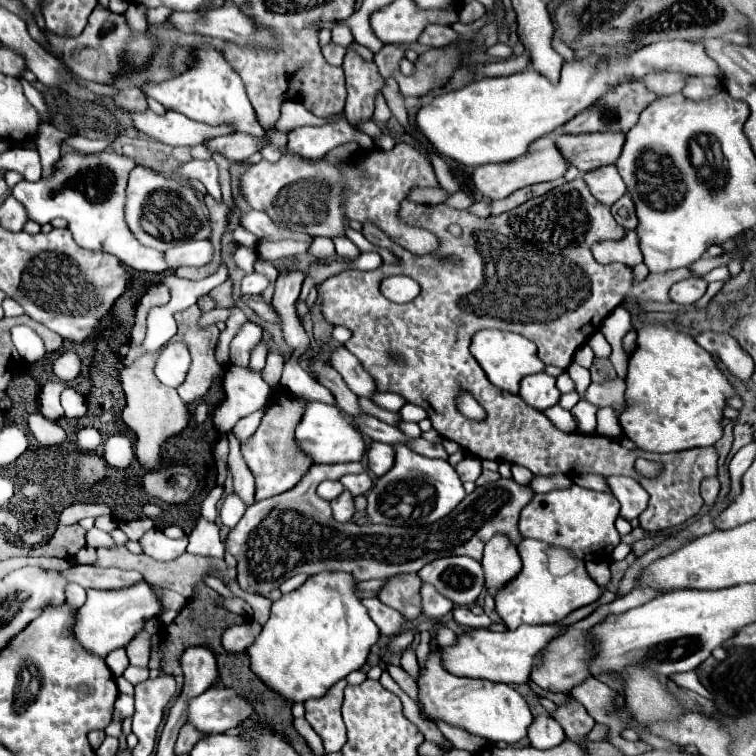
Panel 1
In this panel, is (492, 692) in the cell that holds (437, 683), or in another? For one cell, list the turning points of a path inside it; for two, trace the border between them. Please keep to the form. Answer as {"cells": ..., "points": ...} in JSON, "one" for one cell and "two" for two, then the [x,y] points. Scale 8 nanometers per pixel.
{"cells":"one","points":[[460,683],[468,690]]}

